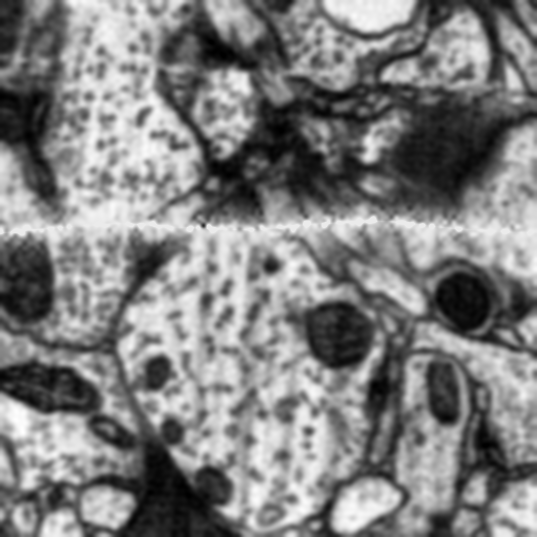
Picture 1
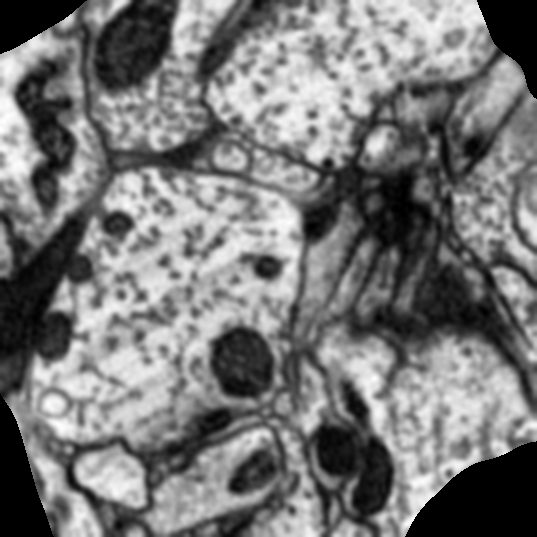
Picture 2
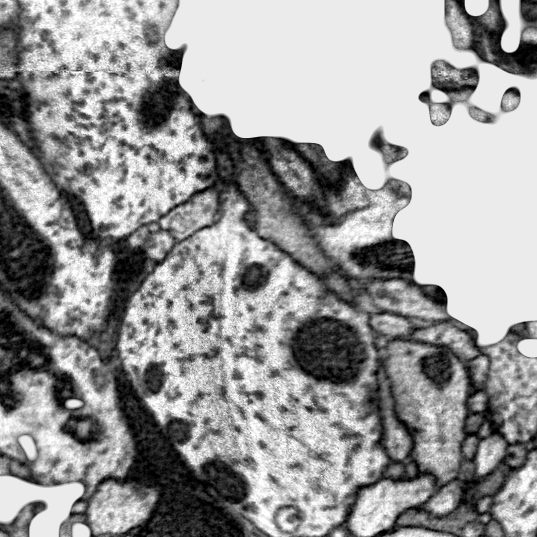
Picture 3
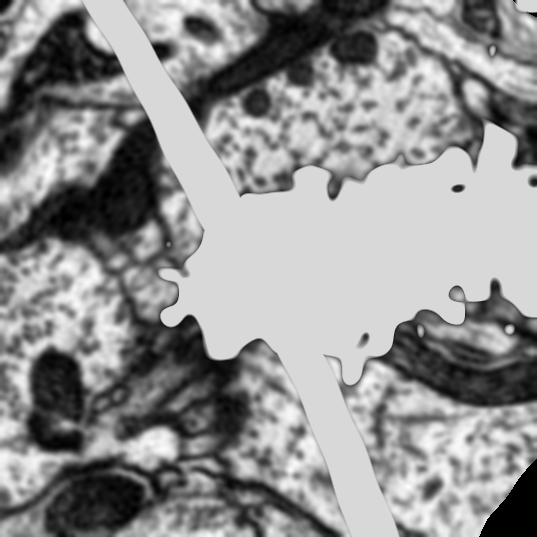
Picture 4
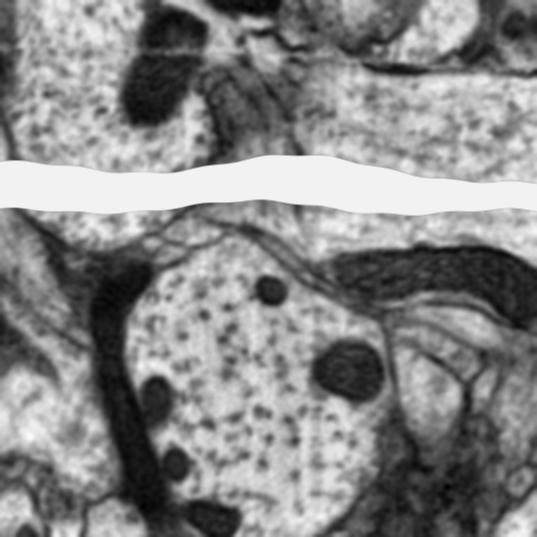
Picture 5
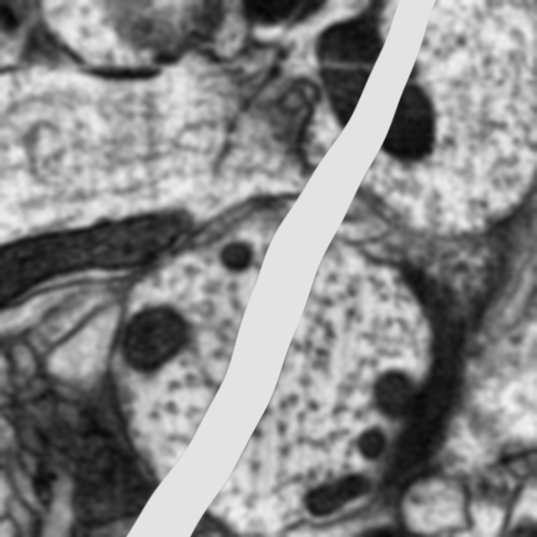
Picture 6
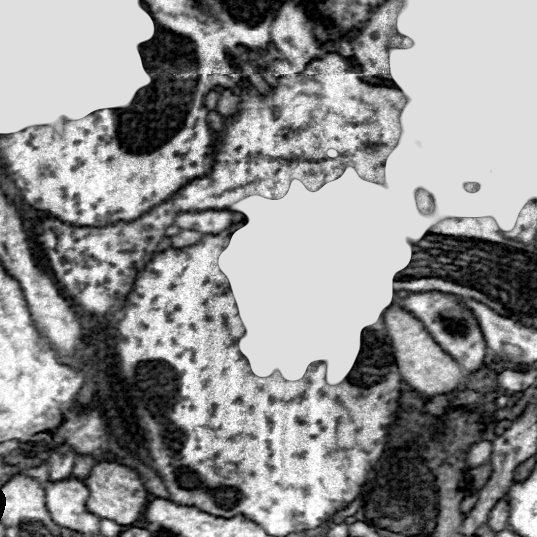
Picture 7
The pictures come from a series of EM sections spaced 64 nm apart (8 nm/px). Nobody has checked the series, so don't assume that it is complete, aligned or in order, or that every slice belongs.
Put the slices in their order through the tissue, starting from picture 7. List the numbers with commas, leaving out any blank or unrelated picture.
7, 6, 5, 4, 3, 2, 1

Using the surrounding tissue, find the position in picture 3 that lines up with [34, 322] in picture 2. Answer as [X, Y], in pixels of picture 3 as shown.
[203, 490]

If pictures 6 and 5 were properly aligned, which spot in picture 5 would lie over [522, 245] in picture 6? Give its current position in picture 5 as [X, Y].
[27, 251]

